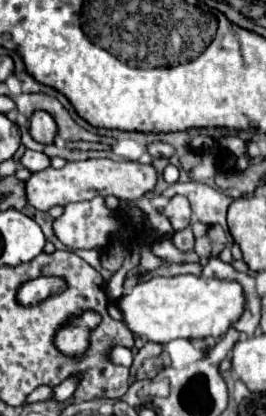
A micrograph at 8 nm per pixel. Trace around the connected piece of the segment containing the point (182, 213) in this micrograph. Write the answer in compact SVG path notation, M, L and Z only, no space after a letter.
M176 195L170 199L170 203L164 207L164 215L168 217L168 221L172 223L174 231L182 231L184 227L190 225L190 203L186 197L182 195Z

